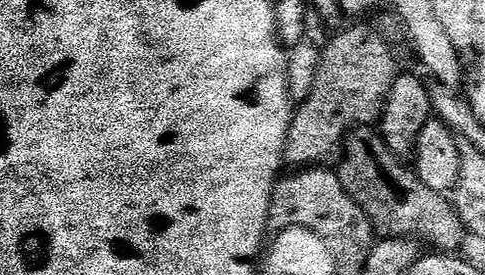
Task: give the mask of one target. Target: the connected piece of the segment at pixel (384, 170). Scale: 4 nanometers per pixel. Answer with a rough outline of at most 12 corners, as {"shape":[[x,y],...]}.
{"shape":[[377,130],[340,148],[340,185],[382,239],[461,252],[453,202]]}

